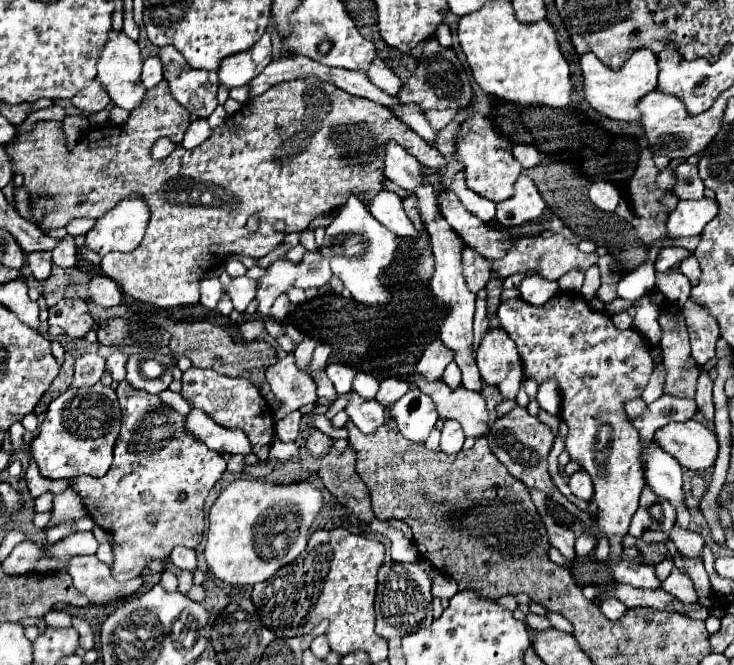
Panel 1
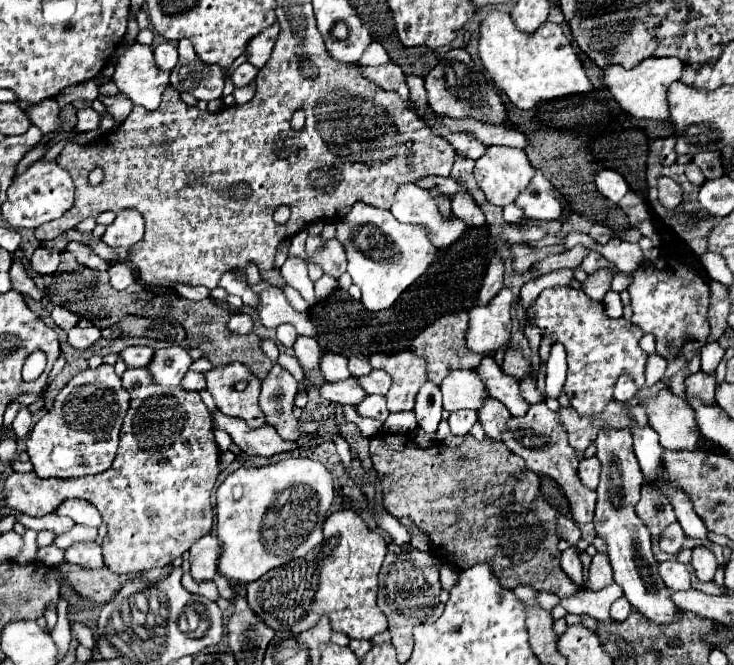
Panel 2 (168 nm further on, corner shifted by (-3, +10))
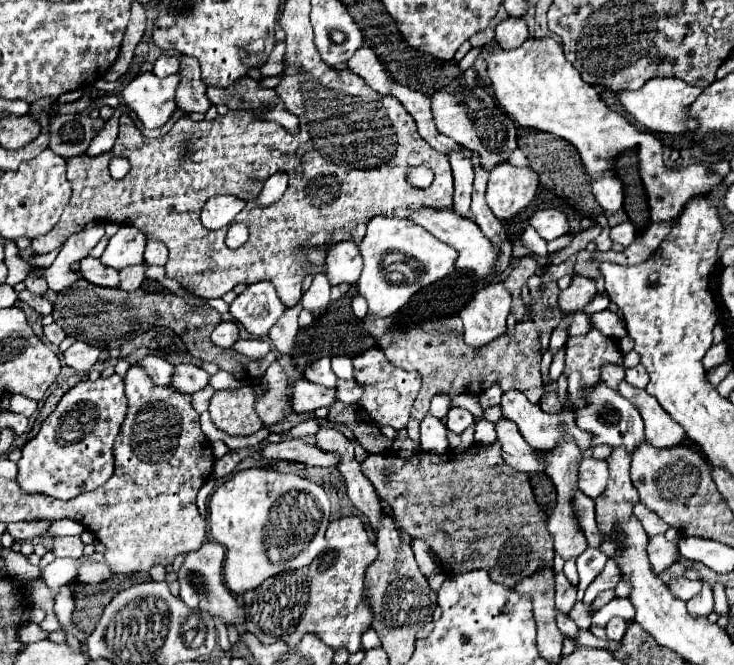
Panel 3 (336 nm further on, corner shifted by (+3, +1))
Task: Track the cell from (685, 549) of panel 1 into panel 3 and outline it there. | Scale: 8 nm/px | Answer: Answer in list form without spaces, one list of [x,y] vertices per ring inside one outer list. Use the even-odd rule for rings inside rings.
[[[703,581],[703,591],[701,591],[701,595],[689,599],[687,611],[689,611],[693,617],[707,617],[707,615],[713,611],[713,593],[711,593],[711,587],[709,587],[707,581]]]

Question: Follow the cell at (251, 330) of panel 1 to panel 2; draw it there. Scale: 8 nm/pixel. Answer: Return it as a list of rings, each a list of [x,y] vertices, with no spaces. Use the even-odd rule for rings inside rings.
[[[233,314],[229,320],[229,328],[237,334],[249,334],[253,330],[253,320],[249,314]]]

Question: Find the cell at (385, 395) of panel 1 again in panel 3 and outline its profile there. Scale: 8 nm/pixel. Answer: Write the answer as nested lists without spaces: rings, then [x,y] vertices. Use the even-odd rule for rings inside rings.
[[[339,379],[337,385],[335,385],[335,391],[337,391],[337,399],[347,403],[347,405],[353,405],[361,399],[361,387],[355,381]]]

